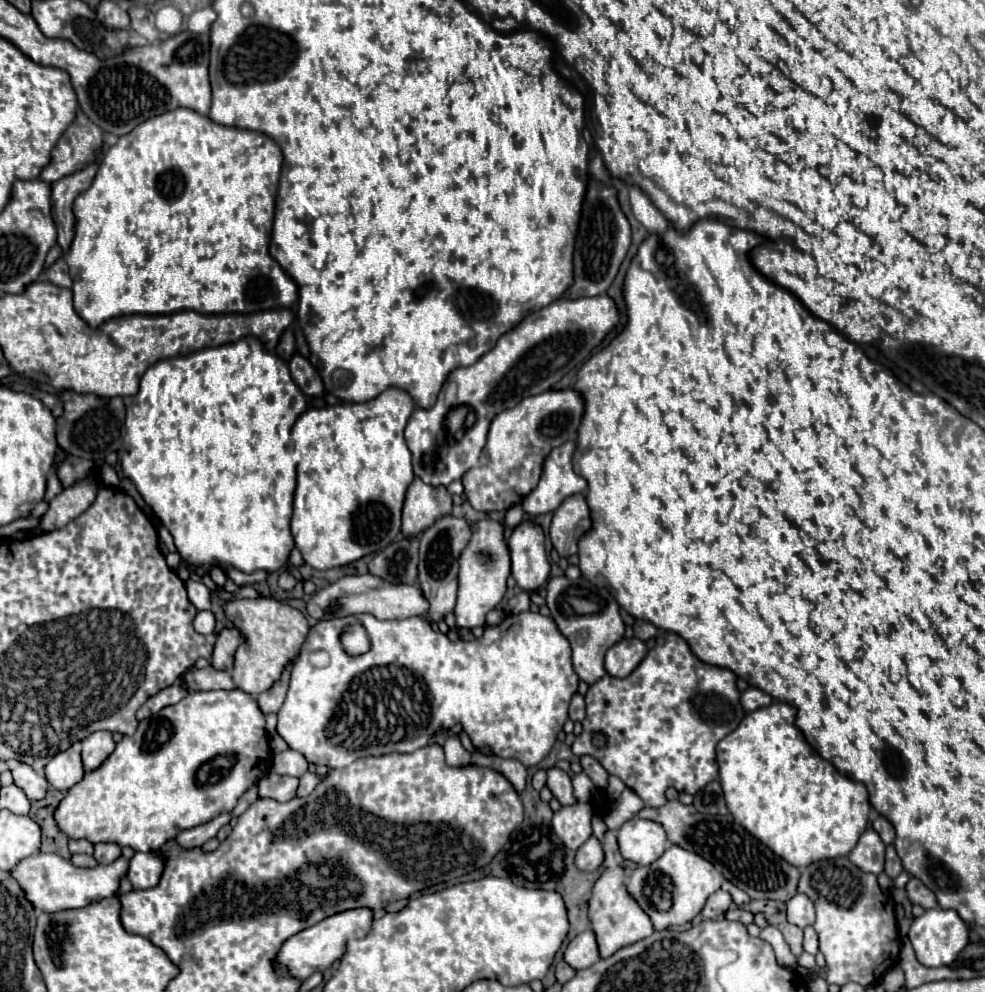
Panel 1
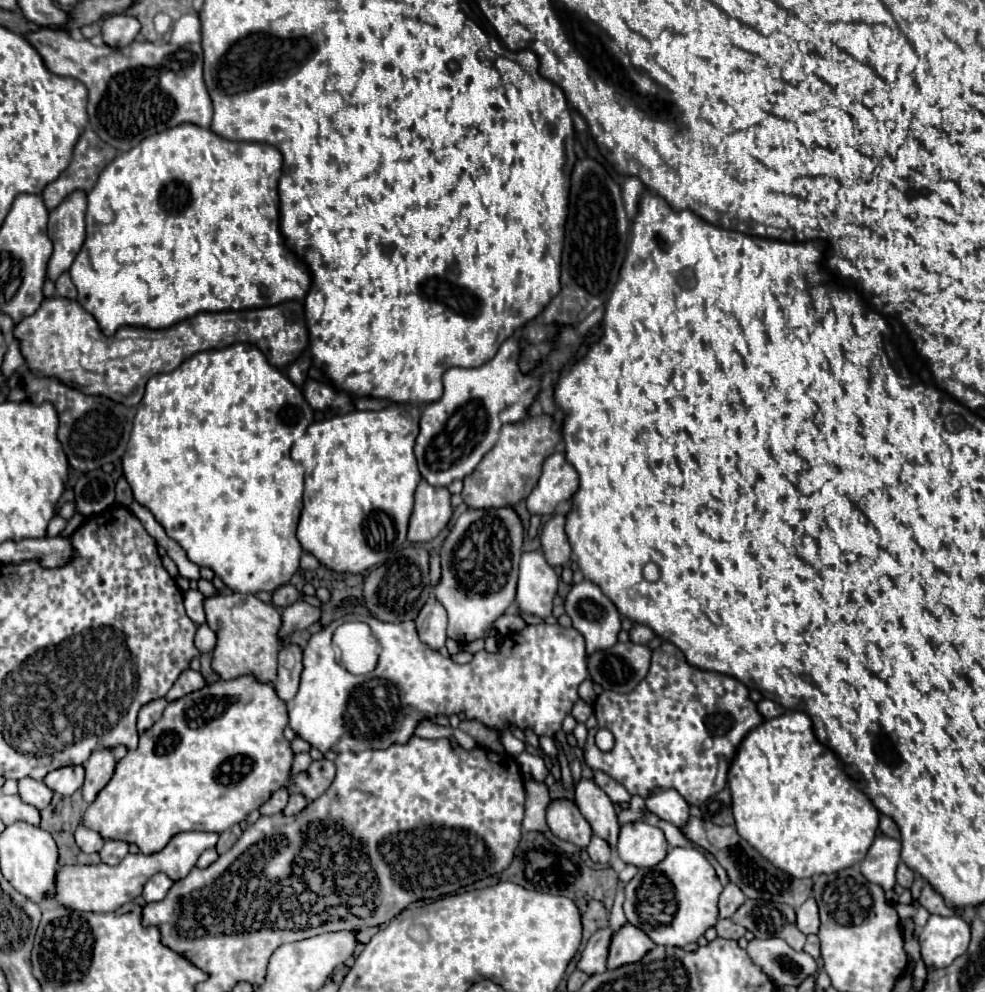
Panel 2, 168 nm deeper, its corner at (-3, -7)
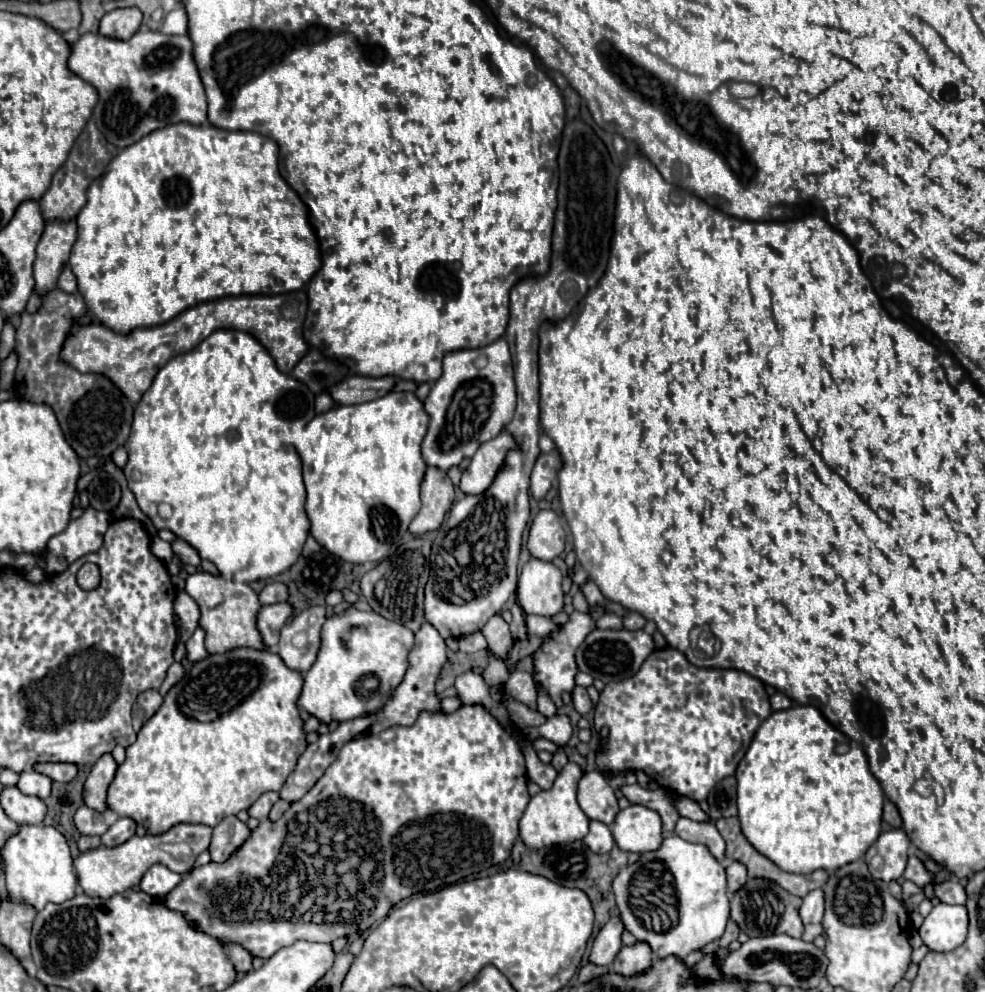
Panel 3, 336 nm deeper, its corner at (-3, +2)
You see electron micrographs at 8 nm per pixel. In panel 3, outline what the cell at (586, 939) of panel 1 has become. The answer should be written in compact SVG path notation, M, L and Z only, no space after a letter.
M611 916L611 920L601 928L593 942L593 950L589 960L597 966L611 966L615 956L621 950L621 934L623 934L623 922L619 916Z

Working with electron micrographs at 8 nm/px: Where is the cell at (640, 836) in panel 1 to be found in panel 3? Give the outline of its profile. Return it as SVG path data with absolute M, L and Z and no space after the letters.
M639 804L619 810L611 824L611 832L615 844L625 852L649 852L663 842L659 814Z

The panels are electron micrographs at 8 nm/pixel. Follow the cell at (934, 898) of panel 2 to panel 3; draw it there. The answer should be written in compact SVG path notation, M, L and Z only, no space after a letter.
M947 880L935 888L935 896L945 904L965 904L965 888L955 880Z

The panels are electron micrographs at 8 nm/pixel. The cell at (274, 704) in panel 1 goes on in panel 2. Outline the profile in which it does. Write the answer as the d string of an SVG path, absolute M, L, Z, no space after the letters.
M287 643L279 653L279 677L273 683L275 693L281 701L289 703L299 687L299 675L301 675L303 663L301 663L301 649L293 643Z

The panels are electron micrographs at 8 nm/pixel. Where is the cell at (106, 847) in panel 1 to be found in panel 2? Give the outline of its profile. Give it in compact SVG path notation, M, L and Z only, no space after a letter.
M105 841L105 845L99 851L99 855L101 855L103 863L117 865L127 855L127 849L129 849L129 845L123 843L123 841Z

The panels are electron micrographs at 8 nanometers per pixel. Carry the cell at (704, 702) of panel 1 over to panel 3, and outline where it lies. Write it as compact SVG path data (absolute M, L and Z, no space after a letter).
M667 646L663 650L655 650L635 676L621 682L611 682L601 692L595 708L595 730L599 732L603 726L607 726L609 738L605 752L597 754L597 764L603 772L643 770L661 788L701 802L719 780L735 774L735 768L743 758L755 728L759 728L769 714L769 696L759 678L741 670L697 668L683 652Z

